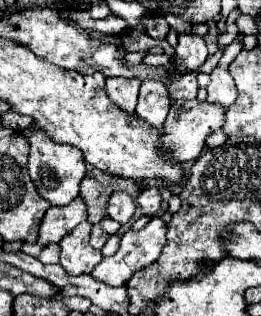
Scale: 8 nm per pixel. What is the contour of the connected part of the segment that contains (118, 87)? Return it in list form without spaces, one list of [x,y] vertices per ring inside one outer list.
[[[106,78],[106,90],[110,100],[124,112],[132,114],[138,100],[140,80],[136,78]]]

